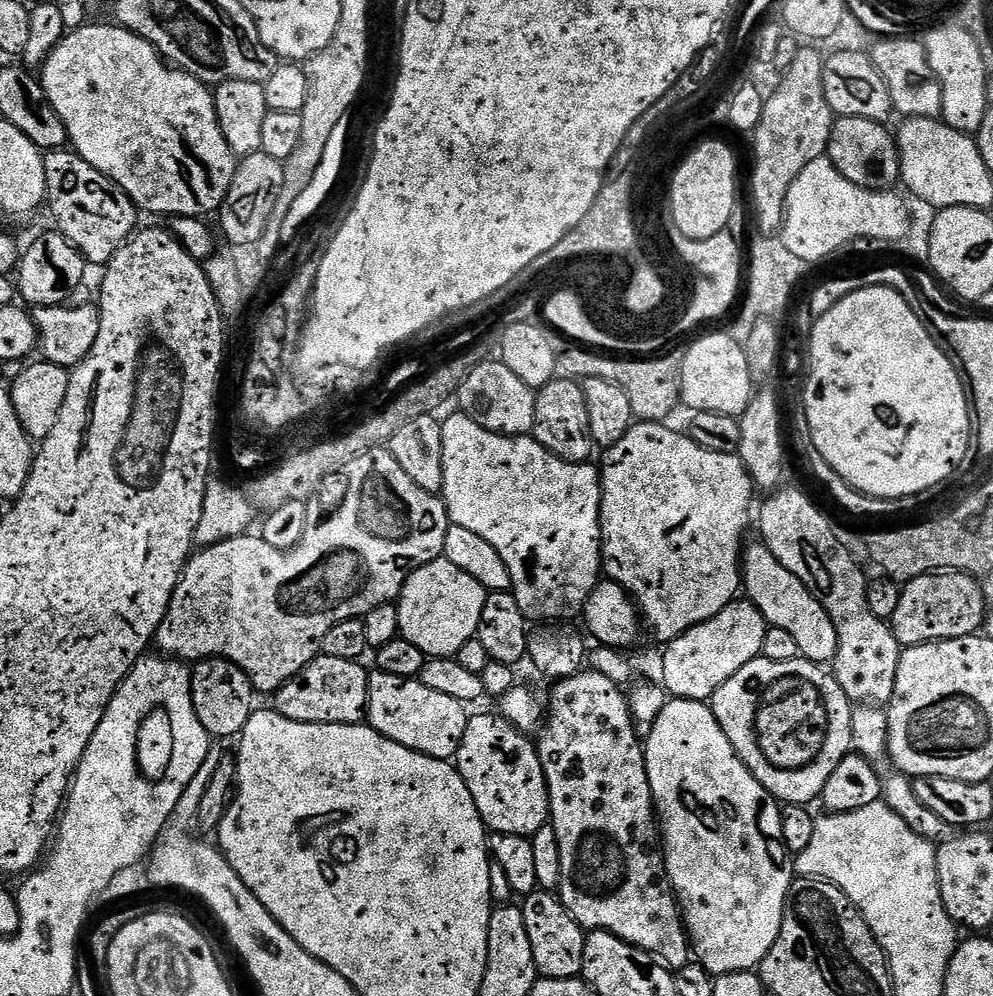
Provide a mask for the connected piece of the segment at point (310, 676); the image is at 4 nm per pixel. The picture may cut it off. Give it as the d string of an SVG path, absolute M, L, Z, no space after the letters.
M323 654L317 655L295 676L277 688L274 693L274 710L294 722L307 724L359 724L365 719L368 706L369 669L363 668L363 663L346 658L330 658Z

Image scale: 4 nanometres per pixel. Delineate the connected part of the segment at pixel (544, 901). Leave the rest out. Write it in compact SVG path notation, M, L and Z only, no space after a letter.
M548 890L529 892L519 905L522 922L526 924L526 938L530 938L530 954L534 954L534 966L545 980L574 980L582 973L585 929L580 927L560 903L559 895Z

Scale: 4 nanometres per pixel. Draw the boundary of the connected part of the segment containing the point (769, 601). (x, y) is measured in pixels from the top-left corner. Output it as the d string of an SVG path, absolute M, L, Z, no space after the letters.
M756 542L743 549L742 552L742 592L755 608L763 614L764 620L770 626L780 626L785 623L790 638L798 642L800 656L805 660L814 662L821 666L831 665L832 659L836 657L838 648L838 634L830 614L816 599L770 554L770 550L762 542Z

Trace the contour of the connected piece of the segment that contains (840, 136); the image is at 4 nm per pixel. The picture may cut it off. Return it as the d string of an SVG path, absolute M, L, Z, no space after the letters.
M857 116L839 117L833 123L828 139L828 161L858 186L877 190L891 189L892 183L896 184L900 180L900 164L893 133L888 133L884 127L879 120Z

